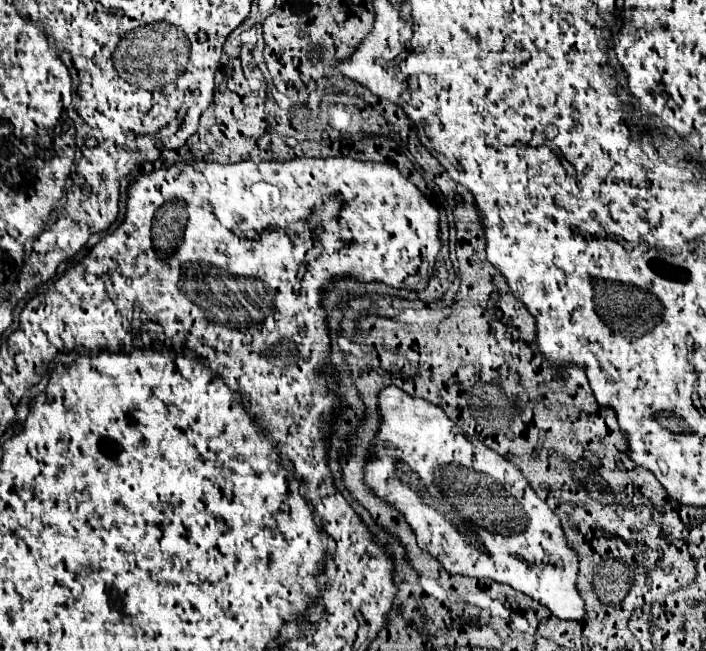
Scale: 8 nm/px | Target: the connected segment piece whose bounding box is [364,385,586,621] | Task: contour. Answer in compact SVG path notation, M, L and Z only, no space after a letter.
M390 385L380 393L380 413L382 413L382 425L380 425L378 437L374 439L374 459L368 461L364 479L384 503L390 503L392 507L396 507L406 517L406 521L410 523L410 527L414 529L414 533L418 537L418 547L428 551L430 555L434 555L444 565L444 569L448 573L460 573L460 575L470 575L470 577L478 577L478 579L488 577L488 579L494 579L498 583L506 583L506 585L530 595L534 601L542 603L544 607L548 607L558 619L582 621L584 615L586 615L586 609L584 609L584 599L582 599L582 595L576 587L576 581L578 581L578 555L568 545L558 515L532 491L528 479L524 479L524 473L518 467L514 467L512 463L508 463L508 459L504 459L496 451L484 447L484 443L480 443L478 439L464 437L462 431L446 417L446 413L438 405L428 403L426 399L410 397L404 391L400 391L398 387Z

